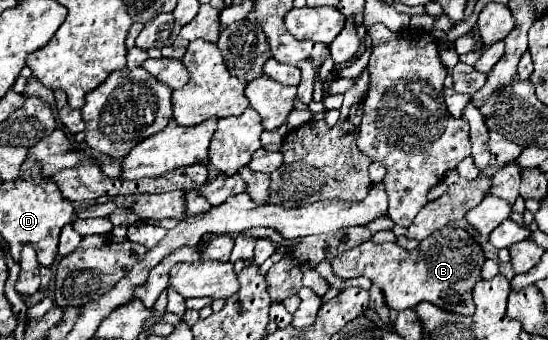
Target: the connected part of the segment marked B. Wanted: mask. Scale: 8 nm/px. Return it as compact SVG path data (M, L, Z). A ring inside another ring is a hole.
M443 226L439 230L435 230L431 236L427 236L415 250L405 250L397 244L373 244L373 242L365 242L357 248L339 252L333 260L331 266L335 270L337 276L341 278L357 278L357 276L365 276L369 278L373 284L381 286L385 292L385 300L389 304L389 308L393 310L405 310L405 308L417 308L417 304L421 302L431 302L443 310L453 310L457 314L463 316L471 316L475 312L475 304L473 304L473 286L481 280L481 268L485 262L485 254L479 246L479 242L461 226Z

